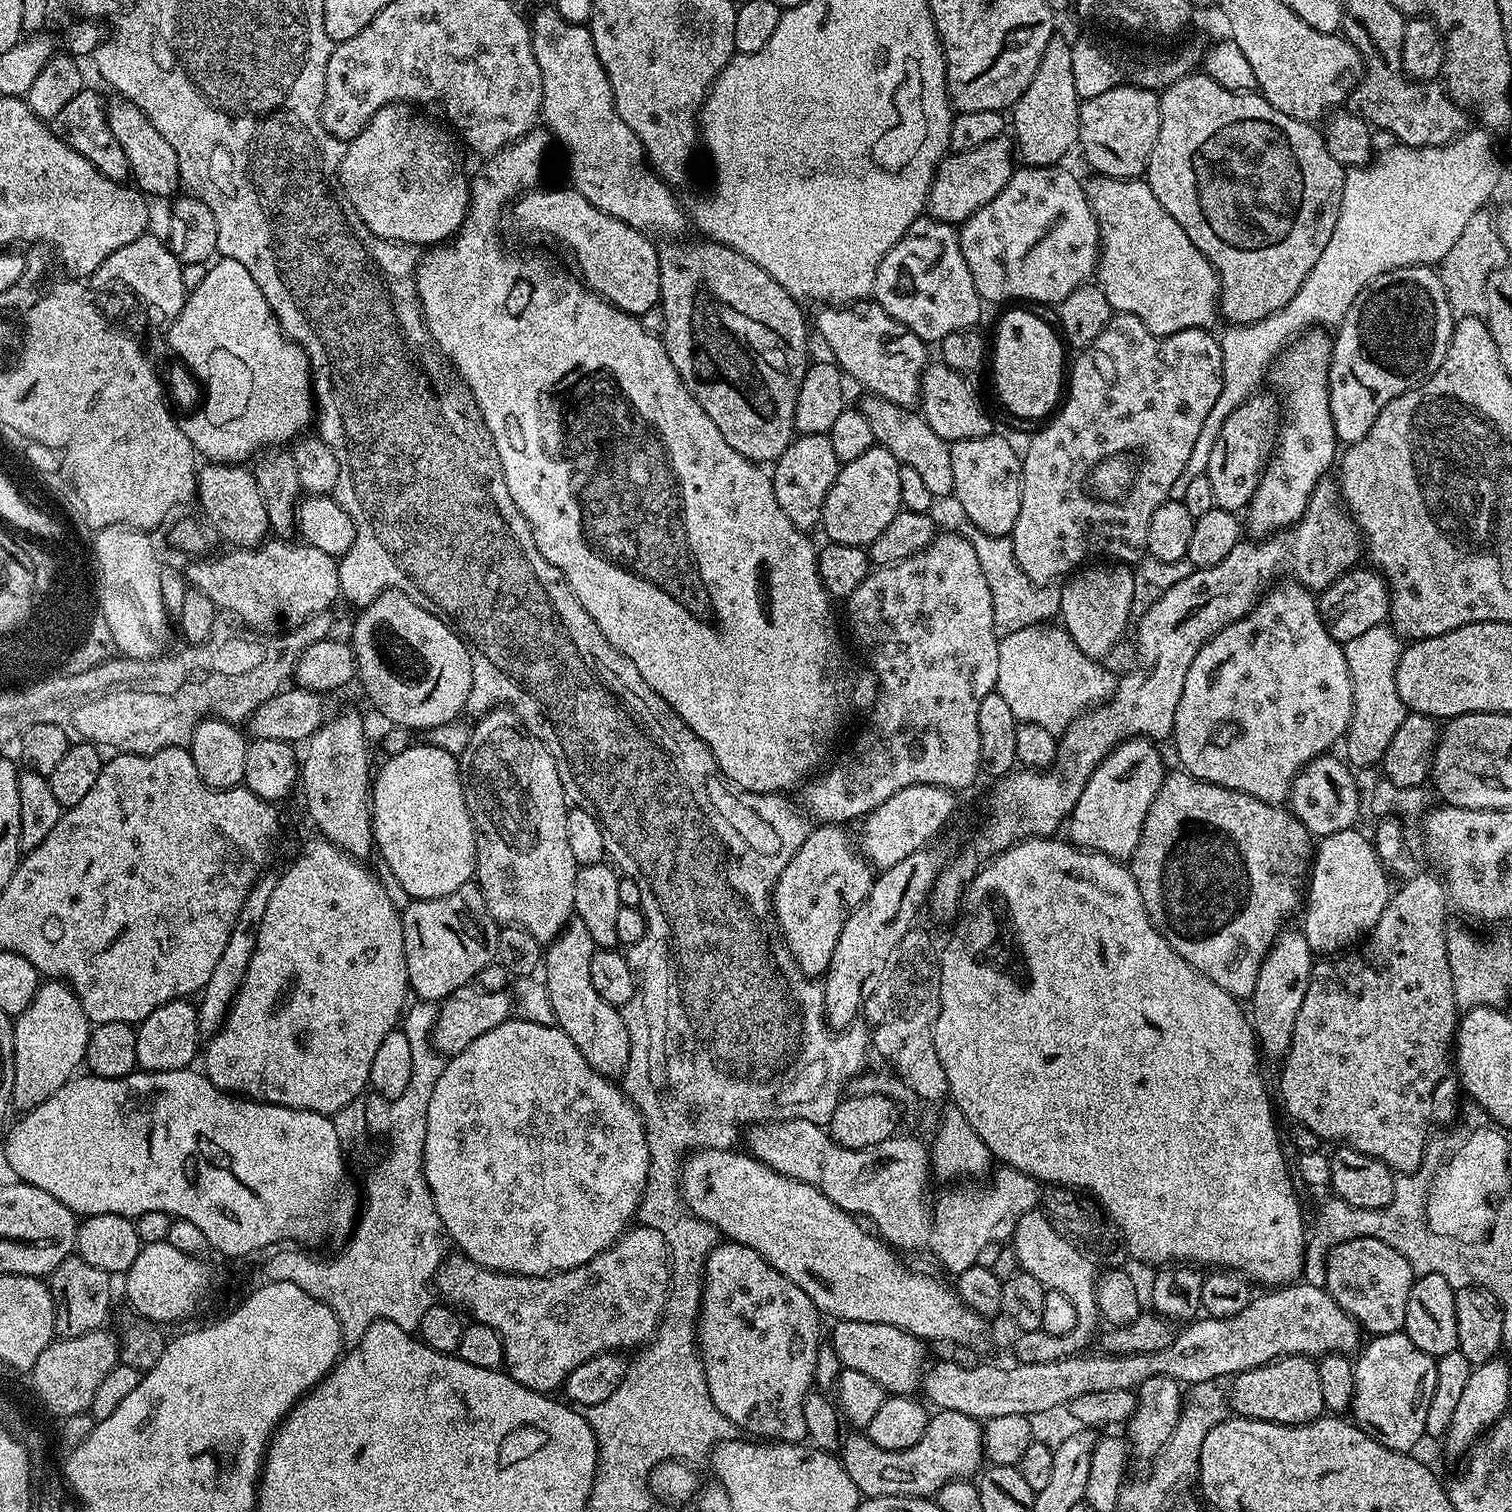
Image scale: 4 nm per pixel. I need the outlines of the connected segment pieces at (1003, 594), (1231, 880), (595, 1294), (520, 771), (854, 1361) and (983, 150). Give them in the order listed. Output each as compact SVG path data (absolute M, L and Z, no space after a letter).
M969 523L963 527L962 534L970 546L974 546L974 554L978 554L978 563L982 565L982 574L986 574L986 586L990 586L997 633L1007 634L1059 617L1062 602L1060 588L1055 583L1036 584L1026 578L1022 566L1018 566L1014 558L1014 546L1008 536L991 536Z
M1177 770L1177 772L1169 771L1165 775L1154 802L1150 802L1150 810L1146 814L1146 822L1142 826L1142 838L1130 861L1130 871L1134 882L1138 882L1138 890L1142 894L1142 902L1146 906L1152 925L1162 933L1166 942L1170 942L1173 950L1182 954L1182 958L1186 958L1186 962L1190 962L1190 966L1194 966L1199 972L1206 974L1206 978L1210 978L1210 982L1222 986L1222 990L1226 990L1231 996L1251 998L1254 994L1254 986L1258 982L1258 970L1262 966L1266 954L1272 948L1276 937L1287 925L1284 923L1291 918L1292 911L1296 907L1298 909L1301 907L1302 889L1309 879L1313 855L1314 837L1312 833L1297 816L1292 815L1287 807L1267 804L1245 792L1230 790L1210 782L1202 782L1186 771Z
M632 1226L609 1248L577 1268L553 1272L550 1276L516 1276L482 1268L463 1254L455 1254L436 1272L434 1288L449 1305L469 1308L471 1319L493 1328L502 1338L504 1368L508 1375L535 1392L552 1394L582 1362L600 1352L624 1350L631 1344L643 1345L655 1333L664 1314L670 1287L668 1247L658 1230Z
M499 708L486 712L481 720L472 730L468 744L460 754L460 776L463 778L464 797L467 808L471 812L472 825L476 832L476 875L475 883L480 885L482 894L486 898L486 906L490 914L495 918L497 924L501 926L515 926L525 928L534 938L538 938L541 946L547 946L564 931L564 925L573 919L576 907L574 906L574 882L576 881L577 863L574 853L570 850L570 840L567 837L566 818L568 817L569 803L562 786L561 779L558 778L557 764L553 756L546 750L545 744L525 730L525 726L511 709Z
M842 1320L833 1325L830 1343L843 1367L862 1370L862 1374L874 1378L888 1394L912 1396L915 1388L917 1391L921 1387L926 1371L926 1363L924 1364L926 1344L919 1336L898 1326L886 1326L878 1322Z
M1004 134L985 144L979 144L977 148L968 148L965 152L953 151L945 155L928 191L927 215L953 226L963 224L979 208L989 204L1003 190L1006 182L1010 182L1014 171L1012 156L1014 160L1013 141Z

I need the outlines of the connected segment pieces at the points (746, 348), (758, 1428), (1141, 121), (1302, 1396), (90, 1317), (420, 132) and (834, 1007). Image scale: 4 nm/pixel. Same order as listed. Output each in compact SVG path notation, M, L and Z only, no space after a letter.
M707 238L685 239L683 242L664 242L659 245L660 253L660 303L658 307L664 311L664 330L662 339L666 346L666 354L670 354L670 362L674 362L674 370L682 378L686 390L710 414L710 422L718 426L722 438L738 450L748 460L753 462L774 462L786 450L786 446L792 443L796 432L796 403L802 386L802 378L806 374L810 363L808 357L808 328L804 325L804 312L801 301L792 297L773 276L766 274L762 266L755 264L750 258L746 258L741 252L735 252L730 246L717 244L714 240Z
M735 1242L717 1243L712 1253L704 1259L700 1311L696 1325L698 1355L704 1362L706 1382L710 1386L710 1398L714 1402L714 1406L718 1406L721 1414L729 1422L736 1425L741 1433L751 1434L753 1437L763 1438L765 1441L779 1442L781 1444L798 1444L808 1440L804 1403L813 1391L816 1382L816 1359L818 1358L818 1350L822 1343L822 1337L820 1337L820 1320L822 1321L822 1313L820 1309L814 1306L814 1302L808 1297L806 1290L794 1286L794 1282L790 1282L790 1278L778 1274L778 1270L774 1270L774 1266L770 1266L757 1252L750 1250L744 1244L737 1244Z
M1117 86L1106 90L1106 94L1098 94L1098 98L1083 101L1080 106L1080 138L1079 151L1084 151L1093 173L1101 176L1117 176L1120 180L1140 178L1148 171L1148 159L1154 150L1154 142L1158 142L1158 126L1160 125L1160 97L1153 89L1133 86L1124 88Z
M1283 1356L1280 1360L1272 1360L1269 1364L1239 1373L1232 1381L1230 1408L1235 1415L1245 1416L1248 1420L1261 1420L1275 1424L1309 1424L1311 1420L1317 1420L1326 1412L1322 1402L1319 1363L1307 1356Z
M73 1254L59 1264L52 1275L47 1277L48 1289L52 1291L56 1336L74 1338L87 1332L94 1332L105 1327L108 1311L112 1308L112 1280L109 1273L90 1266L79 1254Z
M407 102L382 106L372 121L356 137L347 141L338 179L351 211L375 236L409 246L436 246L455 236L467 218L470 180L464 177L456 161L453 133L443 123L435 124L412 112L415 112L413 105Z
M932 850L915 852L910 854L910 858L902 858L902 862L894 862L894 866L883 869L873 879L870 894L850 914L846 926L842 928L842 934L834 946L834 954L830 958L830 966L822 982L824 986L824 1019L829 1028L833 1030L847 1029L855 1021L852 1019L856 1015L858 1017L861 1015L868 996L882 976L890 954L893 953L903 936L914 928L920 907L923 904L925 907L929 903L936 875L940 873L942 867L942 859L940 860L938 853L928 851Z

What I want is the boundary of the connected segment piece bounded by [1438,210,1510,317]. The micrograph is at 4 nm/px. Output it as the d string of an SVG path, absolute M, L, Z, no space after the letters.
M1488 210L1476 212L1474 218L1466 222L1466 227L1463 228L1458 242L1454 242L1450 254L1446 254L1446 258L1438 265L1440 281L1446 290L1446 298L1457 317L1483 317L1487 313L1486 286L1490 274L1495 268L1509 263L1509 260L1510 254L1506 246L1502 246L1502 238L1498 236L1495 215L1491 211L1488 213Z

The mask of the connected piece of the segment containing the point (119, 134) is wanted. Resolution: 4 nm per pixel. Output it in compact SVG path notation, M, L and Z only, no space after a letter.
M119 94L113 95L112 98L113 100L109 99L106 104L110 130L114 130L118 146L122 146L122 154L126 154L131 179L133 181L136 179L135 187L148 198L172 195L175 197L180 192L179 188L182 188L178 154L174 154L170 142L166 142L162 134L154 130L154 122L150 122L150 118L146 118L146 114L142 114L142 110L134 106L134 102Z

